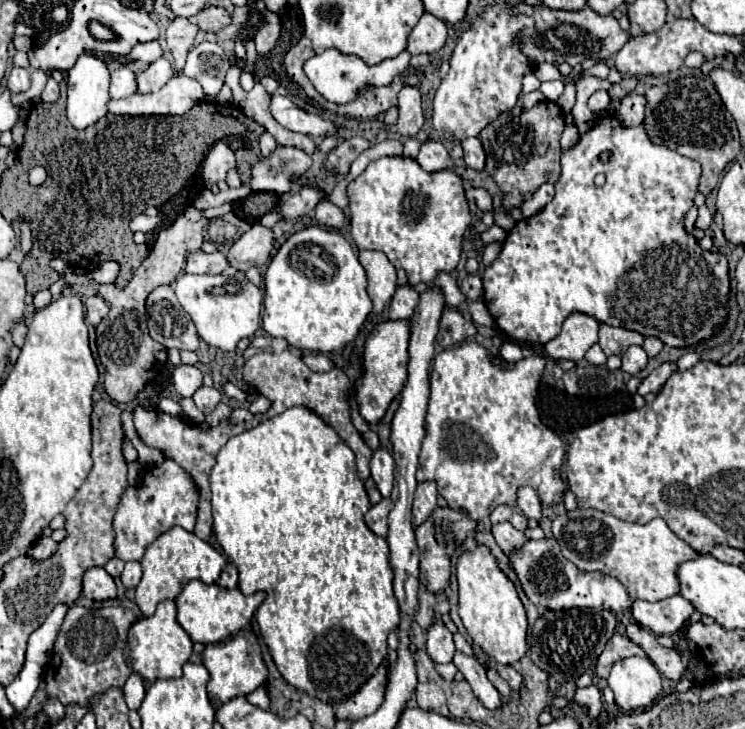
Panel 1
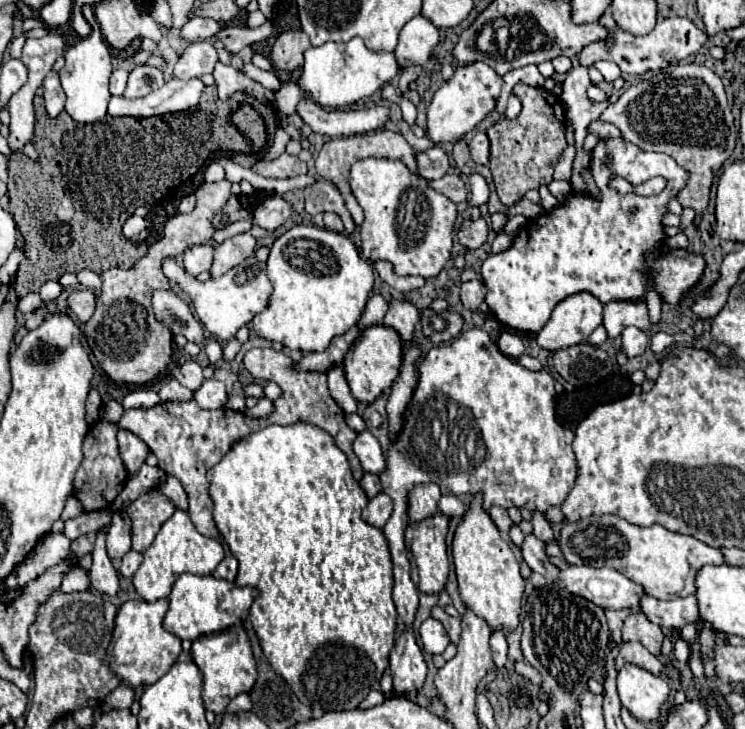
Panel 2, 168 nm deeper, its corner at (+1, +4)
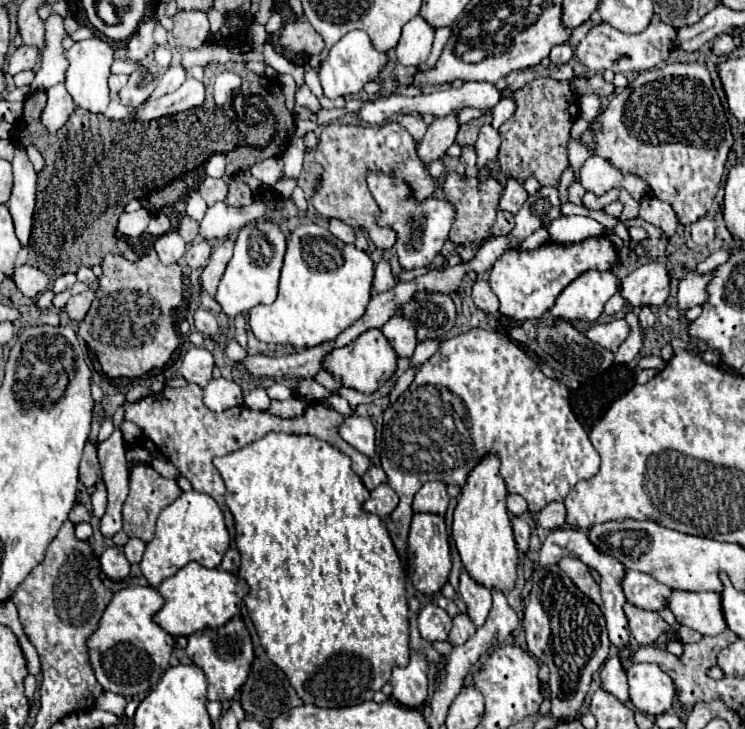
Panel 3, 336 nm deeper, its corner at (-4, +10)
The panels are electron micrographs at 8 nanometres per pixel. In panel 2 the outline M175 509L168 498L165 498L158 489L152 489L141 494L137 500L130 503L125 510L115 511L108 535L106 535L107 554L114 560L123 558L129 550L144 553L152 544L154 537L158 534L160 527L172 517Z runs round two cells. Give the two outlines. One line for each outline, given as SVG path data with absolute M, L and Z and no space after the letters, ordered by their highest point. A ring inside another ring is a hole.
M158 489L141 494L125 508L131 521L131 550L144 553L175 509Z
M125 510L115 511L106 535L107 554L114 560L123 558L131 550L131 521Z

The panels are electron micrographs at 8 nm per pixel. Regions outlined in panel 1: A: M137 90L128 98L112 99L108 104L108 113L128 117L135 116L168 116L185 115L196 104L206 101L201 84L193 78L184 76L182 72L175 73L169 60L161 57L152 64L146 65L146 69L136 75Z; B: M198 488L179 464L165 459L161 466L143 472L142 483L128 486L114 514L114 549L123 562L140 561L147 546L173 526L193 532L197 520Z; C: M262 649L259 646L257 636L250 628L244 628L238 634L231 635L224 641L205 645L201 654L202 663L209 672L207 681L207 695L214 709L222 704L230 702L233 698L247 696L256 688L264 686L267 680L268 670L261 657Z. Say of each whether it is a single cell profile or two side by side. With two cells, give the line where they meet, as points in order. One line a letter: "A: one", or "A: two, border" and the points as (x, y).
A: two, border (175, 73), (160, 90), (149, 93), (136, 93)
B: one
C: one

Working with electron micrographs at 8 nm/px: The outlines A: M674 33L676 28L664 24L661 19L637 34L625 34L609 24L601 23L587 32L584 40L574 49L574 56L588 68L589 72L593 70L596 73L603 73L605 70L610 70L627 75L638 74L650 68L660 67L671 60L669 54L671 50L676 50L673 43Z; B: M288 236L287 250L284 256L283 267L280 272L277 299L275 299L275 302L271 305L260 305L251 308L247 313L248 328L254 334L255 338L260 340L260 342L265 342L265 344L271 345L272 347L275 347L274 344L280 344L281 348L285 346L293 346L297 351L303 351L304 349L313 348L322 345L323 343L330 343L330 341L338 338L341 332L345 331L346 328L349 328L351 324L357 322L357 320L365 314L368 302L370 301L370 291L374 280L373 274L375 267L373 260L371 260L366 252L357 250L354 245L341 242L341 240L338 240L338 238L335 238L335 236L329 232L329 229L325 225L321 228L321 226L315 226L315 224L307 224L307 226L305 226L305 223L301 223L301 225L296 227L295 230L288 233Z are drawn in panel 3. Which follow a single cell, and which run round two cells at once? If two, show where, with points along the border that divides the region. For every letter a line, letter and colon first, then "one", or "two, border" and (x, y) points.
A: one
B: one

